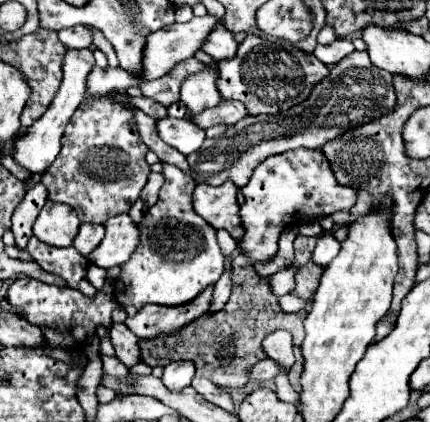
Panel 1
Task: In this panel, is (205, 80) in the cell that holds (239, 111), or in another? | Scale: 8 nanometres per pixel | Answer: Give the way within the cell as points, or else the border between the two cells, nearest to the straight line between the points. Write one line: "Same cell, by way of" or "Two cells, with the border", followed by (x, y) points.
Two cells, with the border (191, 117), (195, 117), (209, 108), (216, 107), (221, 100)

